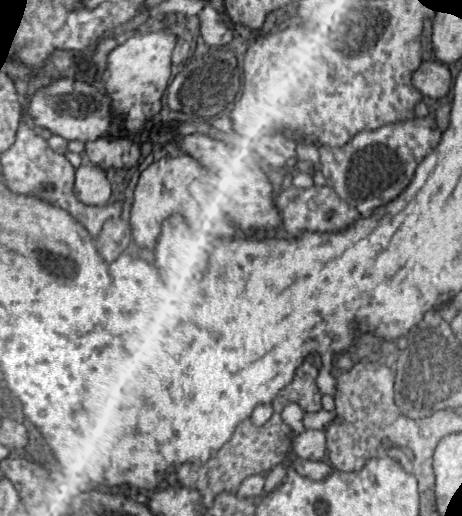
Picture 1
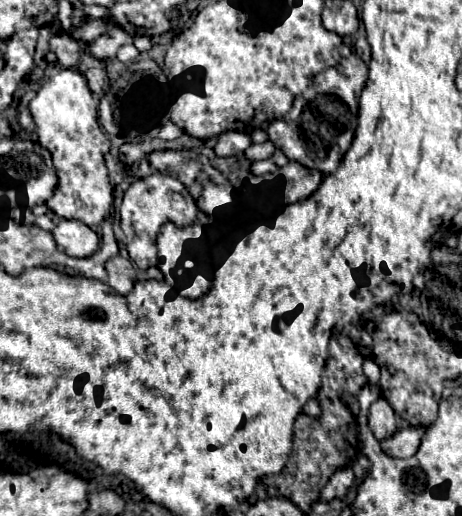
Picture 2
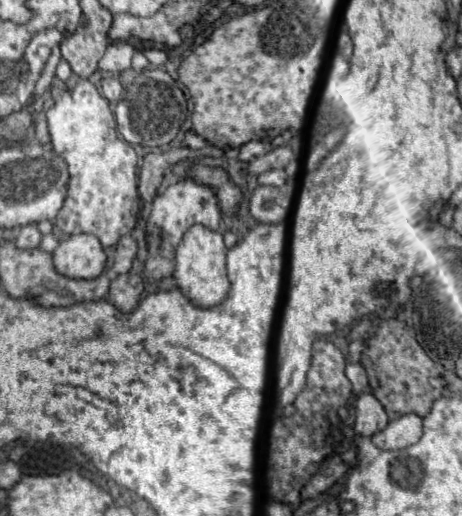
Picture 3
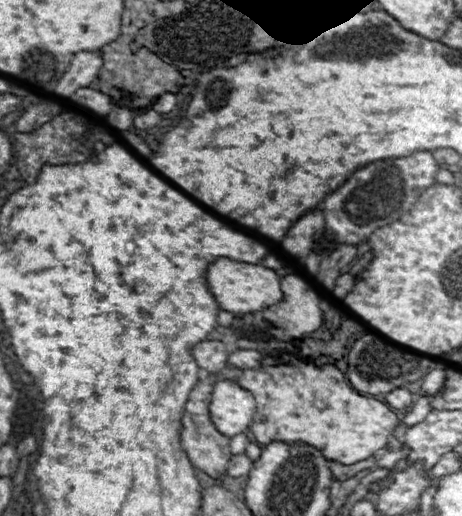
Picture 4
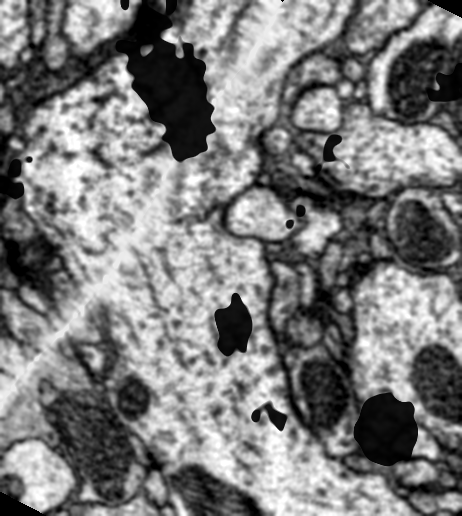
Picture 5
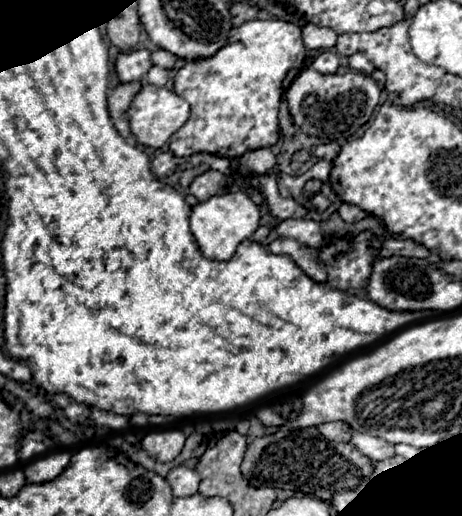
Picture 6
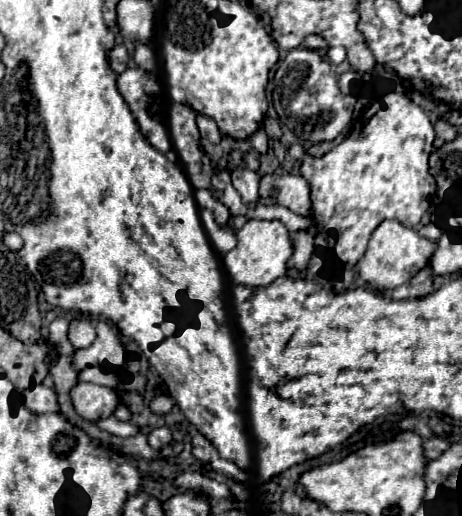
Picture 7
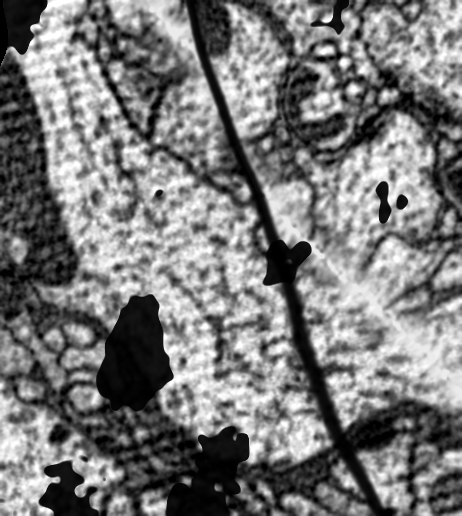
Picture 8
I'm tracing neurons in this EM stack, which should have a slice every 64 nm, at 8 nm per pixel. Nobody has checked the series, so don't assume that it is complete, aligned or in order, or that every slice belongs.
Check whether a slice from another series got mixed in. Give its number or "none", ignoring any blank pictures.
none

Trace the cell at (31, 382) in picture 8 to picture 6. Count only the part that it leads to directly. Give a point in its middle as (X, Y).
(183, 482)

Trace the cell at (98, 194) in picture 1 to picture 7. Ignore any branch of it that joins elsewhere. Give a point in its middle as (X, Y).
(394, 255)

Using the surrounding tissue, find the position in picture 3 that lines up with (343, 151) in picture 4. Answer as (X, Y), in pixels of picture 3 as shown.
(350, 159)

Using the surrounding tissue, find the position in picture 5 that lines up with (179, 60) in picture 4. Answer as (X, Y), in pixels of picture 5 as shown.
(86, 402)

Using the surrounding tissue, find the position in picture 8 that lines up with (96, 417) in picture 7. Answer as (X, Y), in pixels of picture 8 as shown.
(85, 414)

